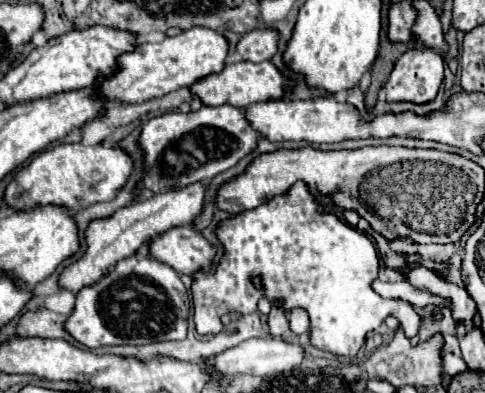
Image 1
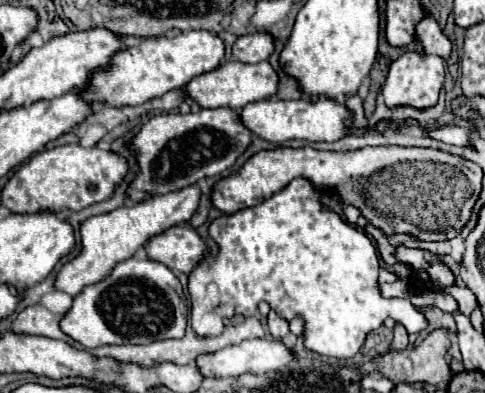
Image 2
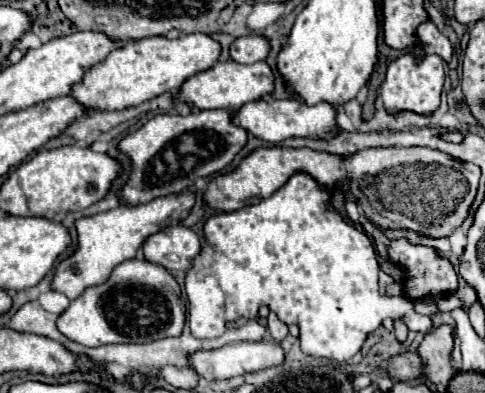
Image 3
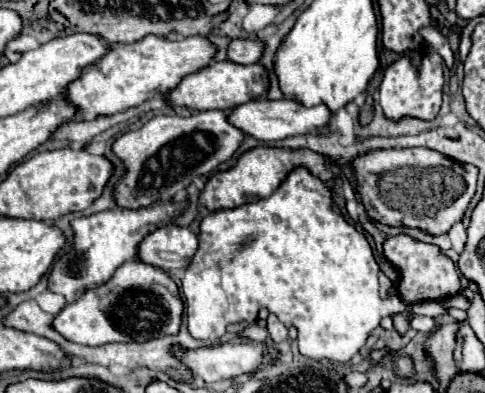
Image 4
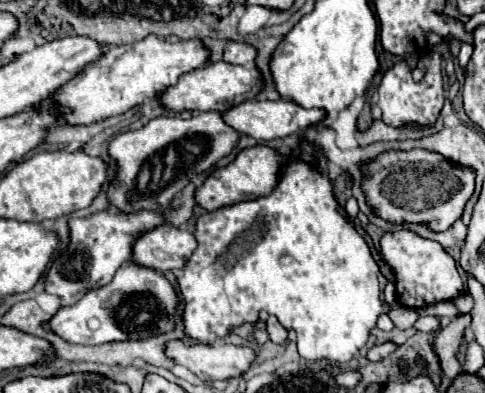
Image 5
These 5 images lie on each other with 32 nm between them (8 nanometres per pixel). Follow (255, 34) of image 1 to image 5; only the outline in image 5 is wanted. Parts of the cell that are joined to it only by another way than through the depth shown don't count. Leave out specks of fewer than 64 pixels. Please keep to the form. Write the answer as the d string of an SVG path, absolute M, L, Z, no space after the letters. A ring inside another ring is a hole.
M228 42L224 50L224 62L230 64L252 64L258 56L258 50L248 42Z

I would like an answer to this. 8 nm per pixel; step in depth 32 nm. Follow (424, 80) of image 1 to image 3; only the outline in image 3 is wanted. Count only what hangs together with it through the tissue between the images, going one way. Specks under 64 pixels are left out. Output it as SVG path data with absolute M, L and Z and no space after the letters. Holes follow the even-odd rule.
M402 54L396 58L386 72L386 80L380 86L380 96L388 112L398 112L398 110L412 110L418 114L428 114L434 112L440 104L440 92L444 84L444 60L436 54L424 56L420 62L414 54Z

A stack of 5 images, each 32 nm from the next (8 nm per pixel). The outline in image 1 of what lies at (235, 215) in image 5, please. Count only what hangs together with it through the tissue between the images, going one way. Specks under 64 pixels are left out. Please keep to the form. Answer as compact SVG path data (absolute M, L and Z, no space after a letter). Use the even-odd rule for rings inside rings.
M296 182L286 196L272 198L264 206L236 214L234 218L222 222L218 228L218 238L224 244L226 254L220 260L216 274L200 274L192 284L194 324L198 334L218 334L222 330L220 316L226 312L254 312L260 296L266 296L272 304L278 304L282 300L286 312L296 306L304 308L310 314L312 344L320 350L334 352L340 356L358 354L366 334L370 330L376 330L390 314L400 320L402 330L408 334L408 338L418 334L420 316L412 310L412 306L404 300L386 300L370 286L370 282L378 278L378 252L374 244L366 238L366 234L342 224L334 214L320 214L314 196L302 182ZM250 276L262 276L264 288L254 288L250 284Z

